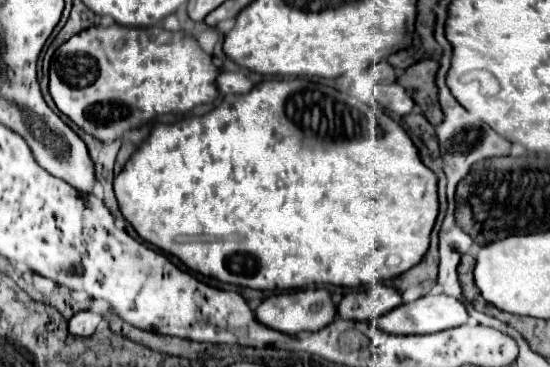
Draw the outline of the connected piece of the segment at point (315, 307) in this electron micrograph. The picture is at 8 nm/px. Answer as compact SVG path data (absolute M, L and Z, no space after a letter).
M306 289L306 291L292 291L292 293L280 293L264 299L258 309L254 311L256 319L276 331L282 331L286 335L296 335L300 331L318 331L332 323L336 317L336 305L332 301L332 295L328 289Z

